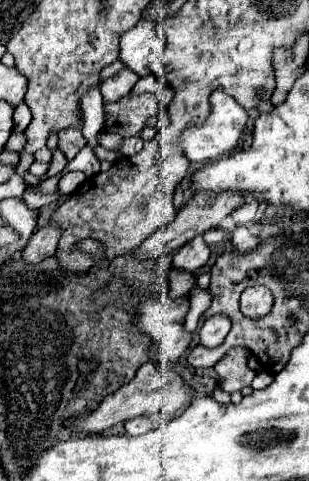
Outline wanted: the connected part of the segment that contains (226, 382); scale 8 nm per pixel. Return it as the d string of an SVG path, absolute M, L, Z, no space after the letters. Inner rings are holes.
M231 348L217 364L215 372L219 376L219 386L225 392L241 390L243 386L249 386L255 378L255 372L247 366L249 350L247 348Z

